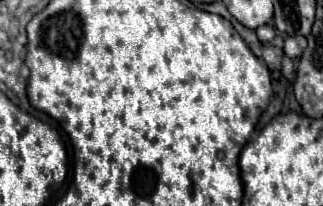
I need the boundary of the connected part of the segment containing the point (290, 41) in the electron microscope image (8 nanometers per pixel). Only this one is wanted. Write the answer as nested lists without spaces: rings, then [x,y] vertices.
[[[286,35],[286,39],[284,39],[284,53],[288,57],[296,59],[296,57],[302,55],[304,49],[306,49],[306,37],[302,37],[302,35]]]

